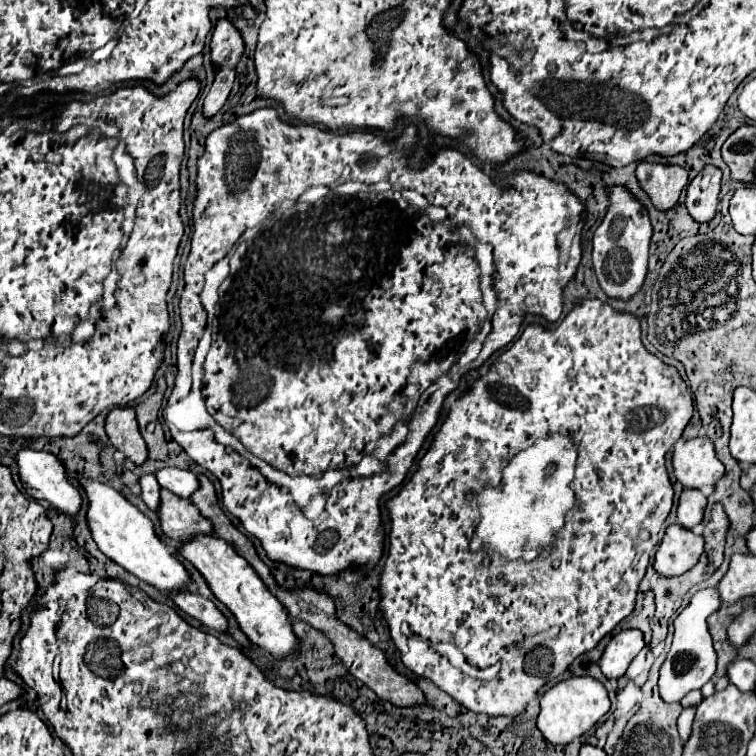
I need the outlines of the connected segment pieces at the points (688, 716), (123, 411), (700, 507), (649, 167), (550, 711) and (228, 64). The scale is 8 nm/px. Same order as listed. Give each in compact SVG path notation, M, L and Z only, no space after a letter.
M690 707L690 709L684 709L680 713L680 717L678 717L678 731L680 731L682 743L686 743L690 739L690 735L692 735L692 719L694 719L694 713L696 713L694 707Z
M116 407L108 413L106 433L110 437L110 443L120 453L124 453L124 457L130 459L132 463L142 465L148 459L148 449L138 431L138 423L132 407Z
M684 489L678 503L678 523L686 529L702 523L706 509L706 497L698 489Z
M642 161L636 167L636 179L648 193L652 205L658 211L668 211L678 203L678 197L688 183L688 173L678 165L654 165Z
M568 677L554 687L550 687L542 697L540 697L540 713L538 713L538 729L542 735L556 745L568 745L576 737L584 735L590 727L594 727L606 713L610 711L610 699L608 691L600 681L594 677Z
M220 19L210 41L210 61L216 73L210 93L204 99L204 109L202 109L204 117L210 119L224 107L234 83L234 67L242 51L244 51L244 41L238 29L226 19Z

